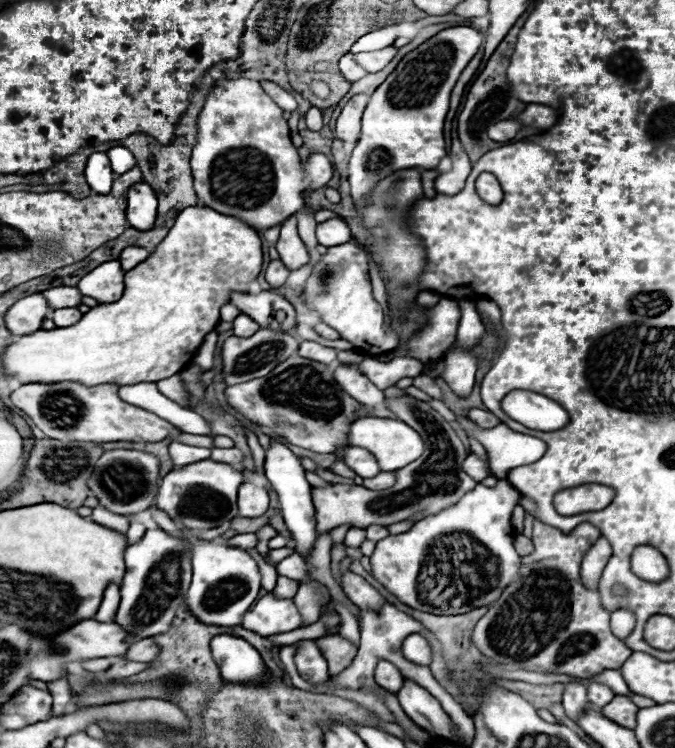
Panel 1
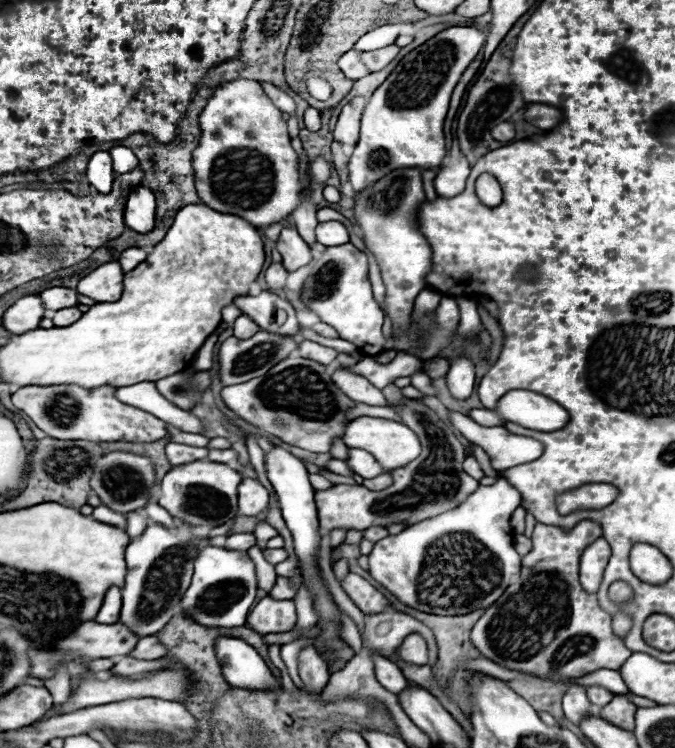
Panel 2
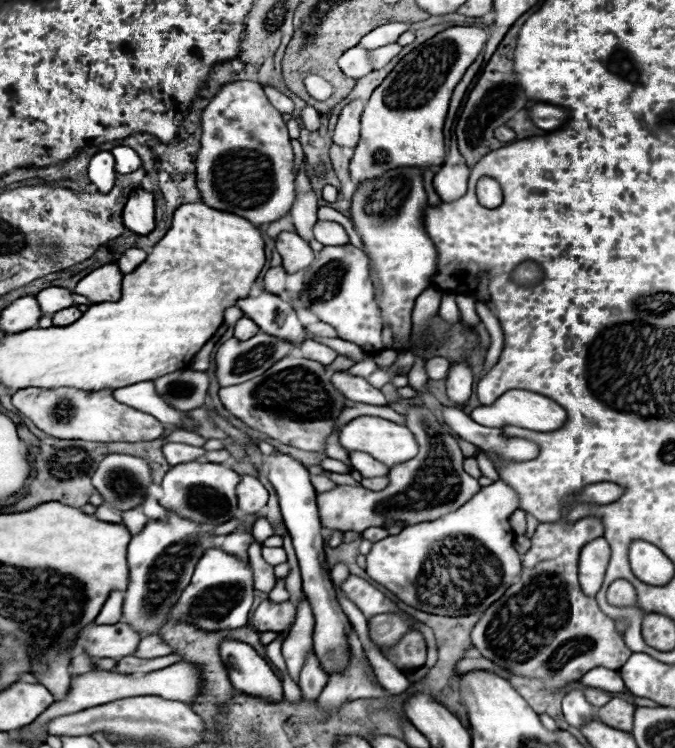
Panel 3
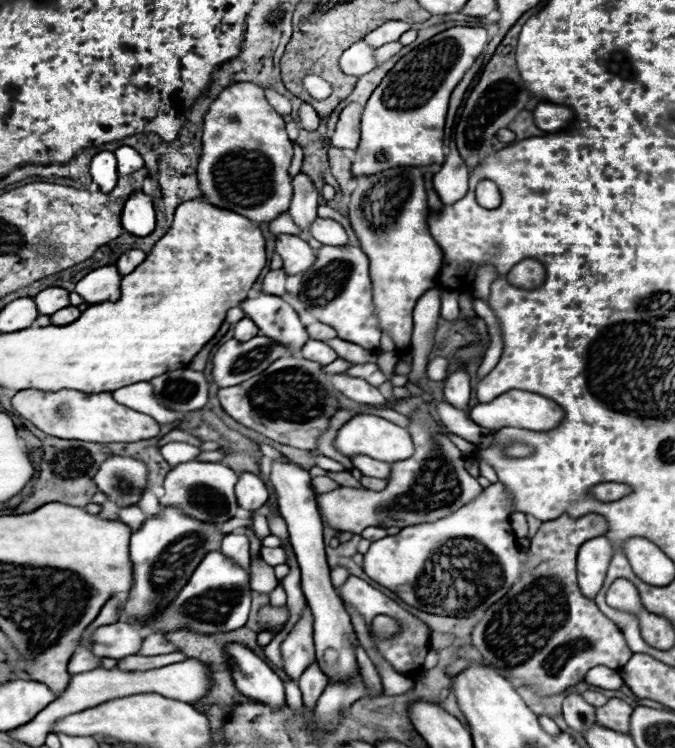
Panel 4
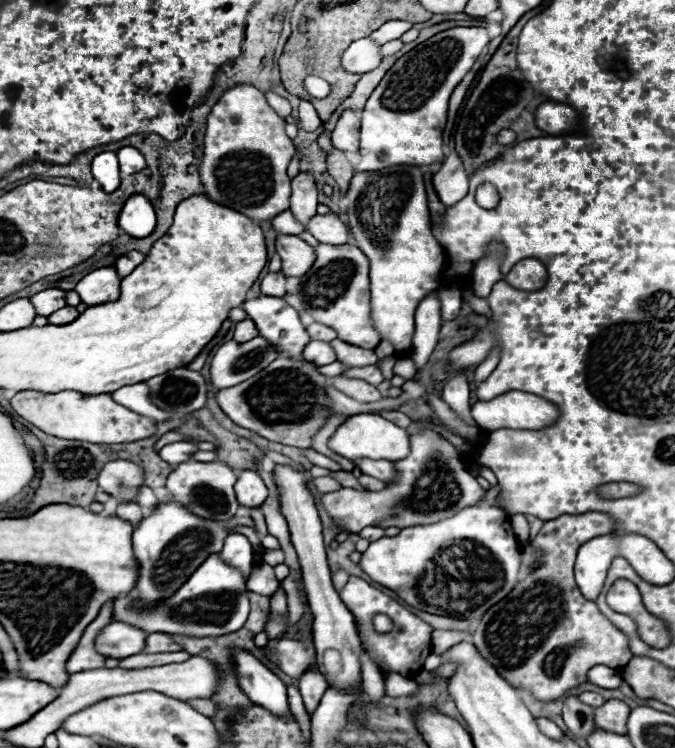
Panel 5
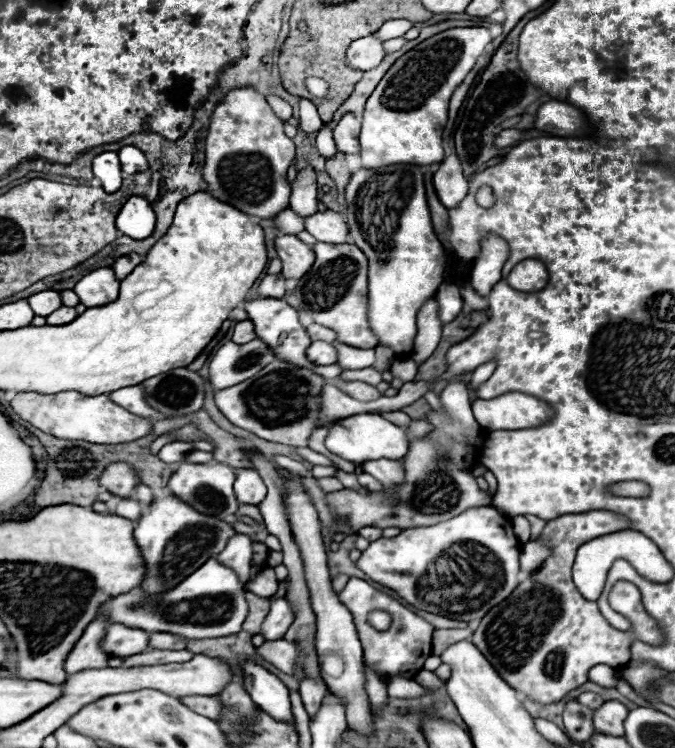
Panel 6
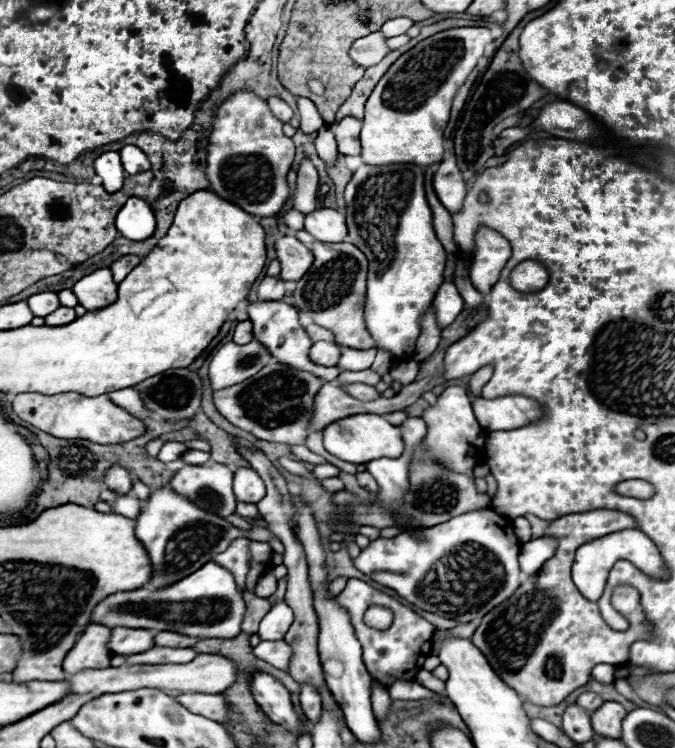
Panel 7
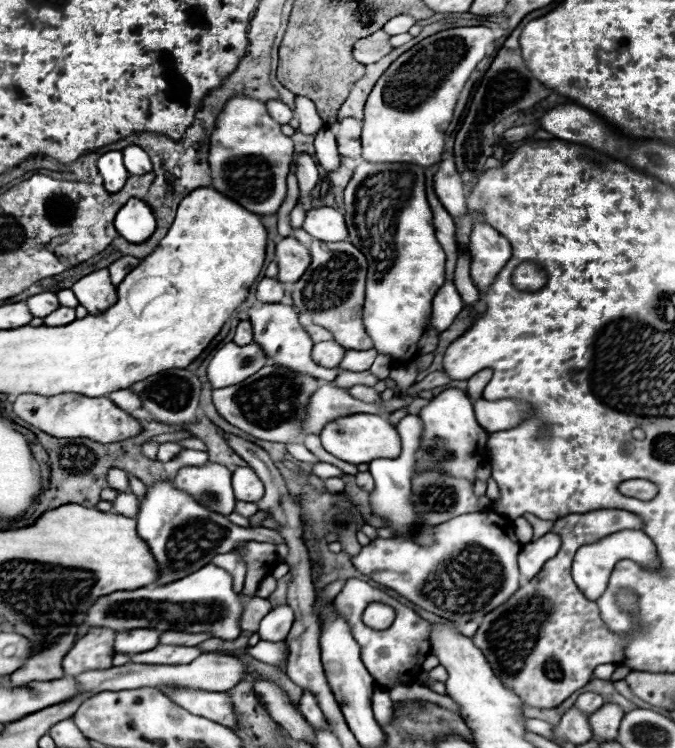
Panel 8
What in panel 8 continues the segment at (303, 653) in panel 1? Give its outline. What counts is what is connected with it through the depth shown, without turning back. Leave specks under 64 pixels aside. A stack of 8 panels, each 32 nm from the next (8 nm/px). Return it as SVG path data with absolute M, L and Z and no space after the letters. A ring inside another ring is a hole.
M304 690L304 696L302 696L302 700L300 700L300 712L302 712L302 716L312 724L312 728L324 728L324 726L326 726L324 714L322 714L322 710L318 708L316 698L314 698L308 690Z

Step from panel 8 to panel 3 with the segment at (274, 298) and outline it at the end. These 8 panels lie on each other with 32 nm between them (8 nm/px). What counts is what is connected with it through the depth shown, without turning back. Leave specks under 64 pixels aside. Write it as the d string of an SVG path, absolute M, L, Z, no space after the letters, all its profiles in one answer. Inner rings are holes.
M282 266L270 268L264 276L264 290L270 294L282 294L284 292L284 280L286 280L286 272Z

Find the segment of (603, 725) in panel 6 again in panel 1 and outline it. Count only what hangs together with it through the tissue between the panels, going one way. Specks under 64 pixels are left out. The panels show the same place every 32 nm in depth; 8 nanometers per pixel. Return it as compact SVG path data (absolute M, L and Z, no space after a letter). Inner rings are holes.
M614 696L614 700L606 704L600 712L608 720L614 720L616 724L622 724L624 728L636 728L638 706L628 696Z

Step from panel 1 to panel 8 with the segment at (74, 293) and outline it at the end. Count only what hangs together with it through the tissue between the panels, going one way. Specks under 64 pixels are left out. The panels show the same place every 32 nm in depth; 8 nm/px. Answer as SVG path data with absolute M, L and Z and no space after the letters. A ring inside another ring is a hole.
M42 292L42 294L30 296L26 300L26 306L28 306L28 310L30 310L32 316L48 316L60 304L58 304L58 298L56 298L54 292Z

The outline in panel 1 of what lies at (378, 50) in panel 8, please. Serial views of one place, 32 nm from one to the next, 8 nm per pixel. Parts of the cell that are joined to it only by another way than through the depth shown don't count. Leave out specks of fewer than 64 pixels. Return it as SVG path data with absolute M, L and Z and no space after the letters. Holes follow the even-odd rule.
M348 52L348 54L344 54L344 56L340 58L340 72L342 72L342 76L344 76L346 80L350 80L350 82L356 82L358 78L362 78L362 76L368 74L360 64L356 64L352 52Z

